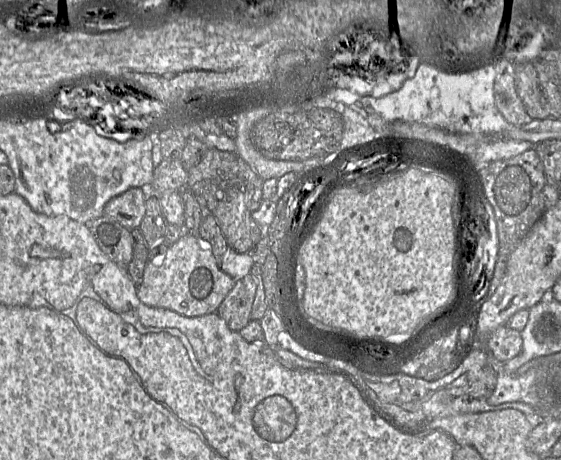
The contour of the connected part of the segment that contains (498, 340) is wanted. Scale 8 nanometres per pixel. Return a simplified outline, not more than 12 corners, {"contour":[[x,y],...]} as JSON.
{"contour":[[505,324],[491,334],[486,350],[505,363],[520,354],[521,332]]}

